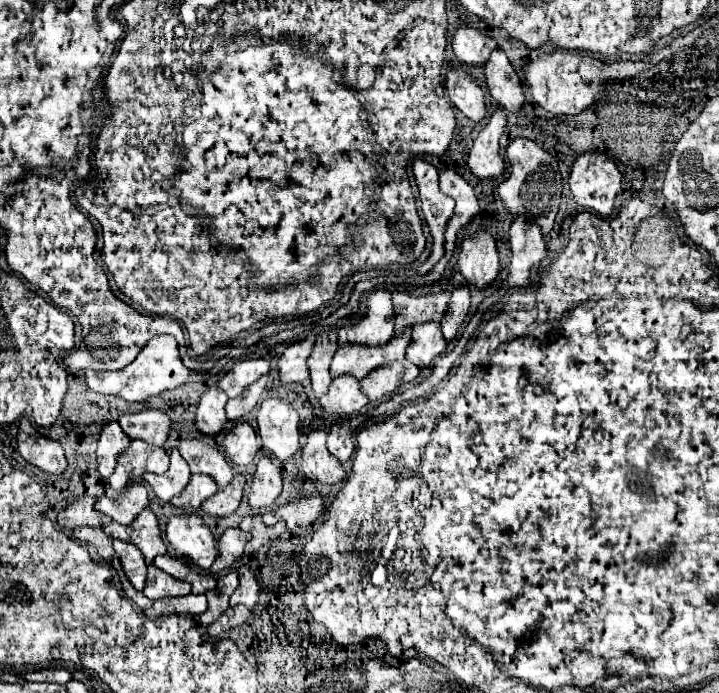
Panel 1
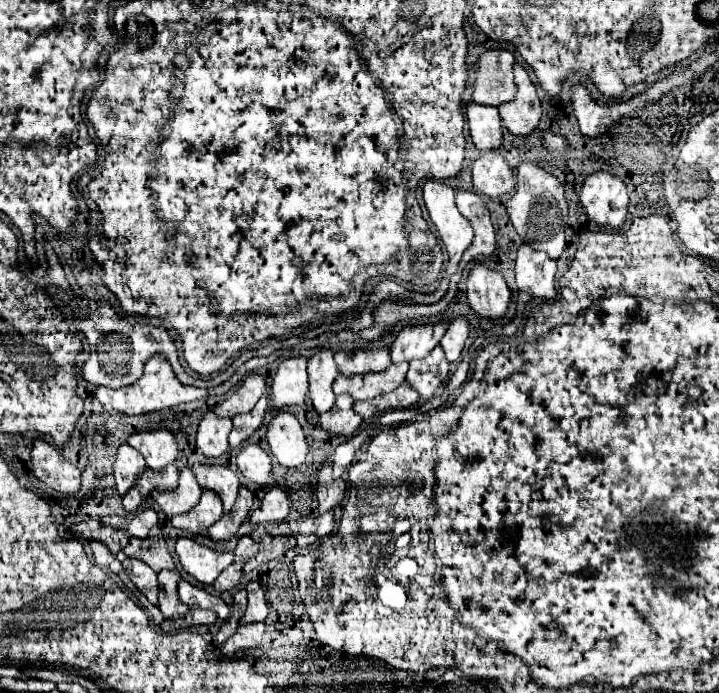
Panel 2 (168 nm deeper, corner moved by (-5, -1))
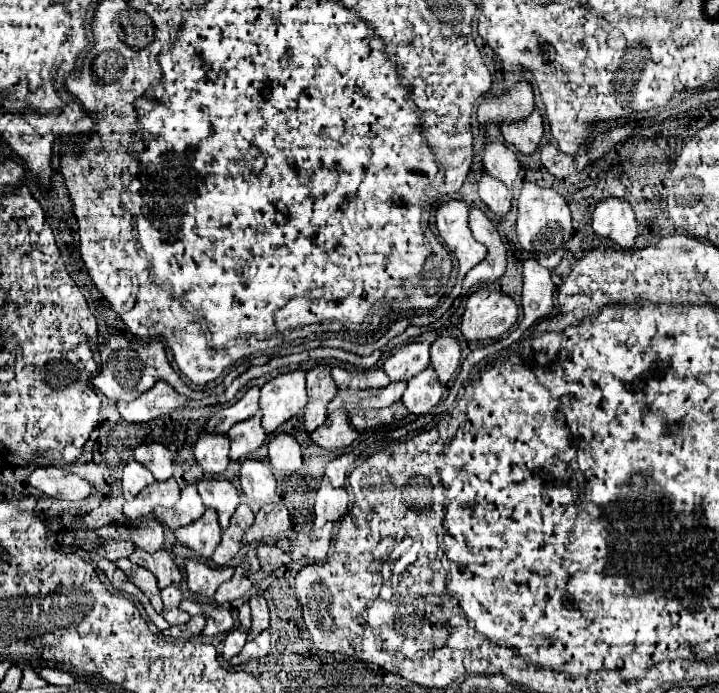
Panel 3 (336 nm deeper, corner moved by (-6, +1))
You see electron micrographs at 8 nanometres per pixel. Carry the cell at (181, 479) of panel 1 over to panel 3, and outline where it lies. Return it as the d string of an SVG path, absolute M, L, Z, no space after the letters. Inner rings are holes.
M186 485L182 489L182 497L180 497L176 507L172 507L172 509L158 507L154 511L154 515L170 531L176 531L178 527L184 527L184 525L200 519L204 515L204 511L206 511L206 507L204 507L198 491L196 491L196 485Z

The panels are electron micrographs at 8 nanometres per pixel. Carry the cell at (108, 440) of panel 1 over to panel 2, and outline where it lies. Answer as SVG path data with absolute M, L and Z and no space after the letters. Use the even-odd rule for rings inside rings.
M123 443L117 449L115 455L115 463L113 463L113 475L117 481L117 491L123 495L127 493L129 487L133 487L135 479L139 473L143 473L145 469L145 461L141 453L135 453L135 449L131 449L131 445Z

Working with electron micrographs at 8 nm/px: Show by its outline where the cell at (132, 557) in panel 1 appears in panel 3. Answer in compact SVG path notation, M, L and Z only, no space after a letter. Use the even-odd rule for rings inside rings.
M130 563L128 567L124 567L124 573L128 575L128 579L130 579L144 595L148 595L152 607L154 607L158 613L162 613L162 601L160 601L160 589L158 589L156 577L154 577L148 569L138 567L138 565L132 565L132 563Z

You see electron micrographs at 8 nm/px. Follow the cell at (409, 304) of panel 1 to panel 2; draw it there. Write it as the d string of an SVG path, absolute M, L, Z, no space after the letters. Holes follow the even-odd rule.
M405 327L391 345L391 361L411 361L421 359L431 353L431 349L441 341L447 327Z

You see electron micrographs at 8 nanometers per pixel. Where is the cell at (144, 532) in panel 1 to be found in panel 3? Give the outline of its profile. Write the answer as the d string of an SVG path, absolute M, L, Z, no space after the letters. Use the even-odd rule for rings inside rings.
M136 549L128 559L132 563L136 563L140 567L146 567L148 571L152 571L154 577L158 579L158 587L160 589L168 587L172 583L180 585L180 581L182 581L182 573L180 573L180 569L176 567L176 563L172 561L172 557L168 555L166 549L160 549L154 555L144 553L142 549Z

